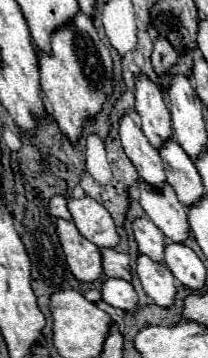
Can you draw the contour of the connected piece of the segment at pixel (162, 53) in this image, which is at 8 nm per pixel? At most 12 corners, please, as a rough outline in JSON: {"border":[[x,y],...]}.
{"border":[[155,37],[151,63],[157,73],[167,71],[179,59],[167,37]]}

